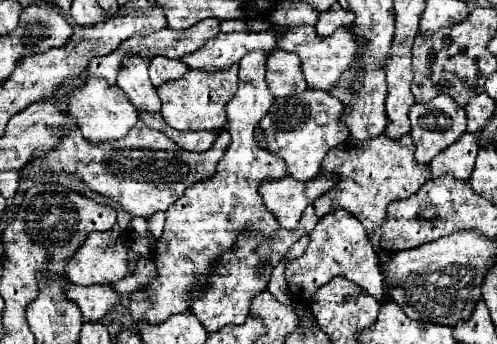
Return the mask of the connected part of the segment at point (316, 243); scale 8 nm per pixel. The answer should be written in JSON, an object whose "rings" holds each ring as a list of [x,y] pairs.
{"rings":[[[347,211],[325,215],[309,233],[309,247],[305,255],[285,261],[285,279],[297,299],[309,299],[321,285],[329,283],[333,277],[345,277],[351,283],[357,283],[361,289],[369,291],[369,295],[373,295],[379,303],[383,303],[383,275],[379,269],[379,257],[369,245],[361,223]]]}

